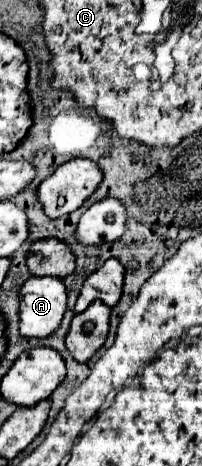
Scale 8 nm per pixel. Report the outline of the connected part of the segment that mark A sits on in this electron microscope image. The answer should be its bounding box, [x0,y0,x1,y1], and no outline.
[20,276,66,338]

